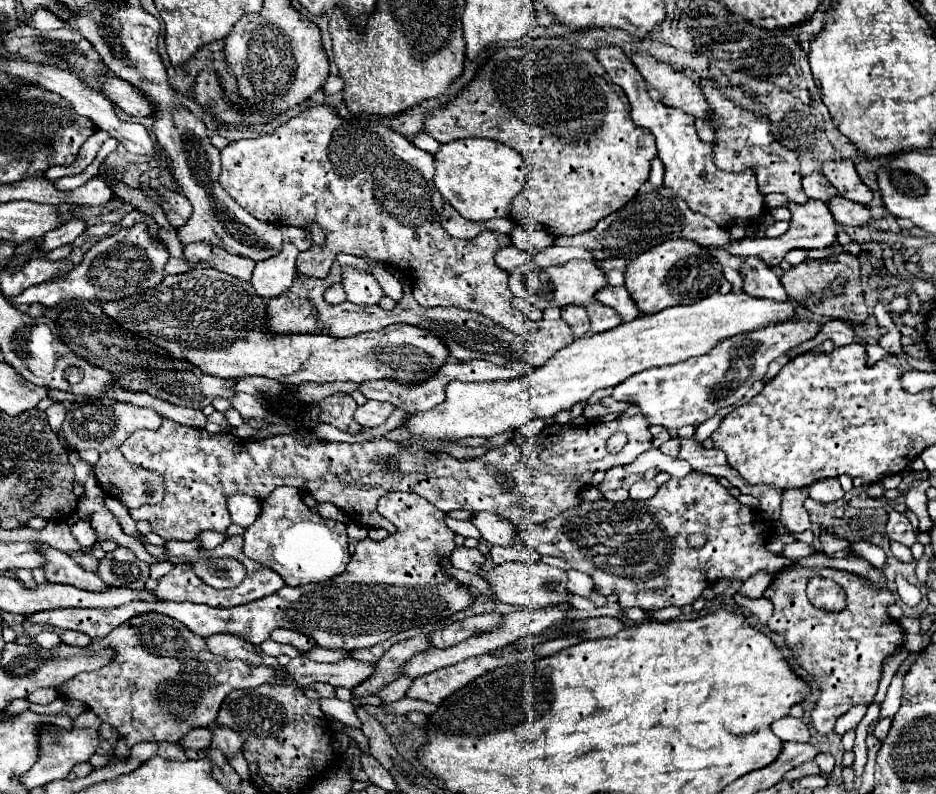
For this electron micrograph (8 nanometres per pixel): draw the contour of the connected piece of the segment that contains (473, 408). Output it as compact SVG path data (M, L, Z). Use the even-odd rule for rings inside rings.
M716 292L690 306L674 306L650 316L638 316L604 334L586 334L556 352L546 366L536 368L524 378L508 382L452 380L446 386L446 400L428 412L412 414L406 428L424 440L444 442L448 438L468 436L490 438L510 428L520 428L534 416L540 416L546 420L546 424L552 424L554 414L588 400L600 388L614 388L632 374L654 366L678 364L692 356L708 354L708 350L712 350L712 346L724 338L788 322L796 318L798 308L806 308L806 304L794 300L772 302L748 296L744 292Z

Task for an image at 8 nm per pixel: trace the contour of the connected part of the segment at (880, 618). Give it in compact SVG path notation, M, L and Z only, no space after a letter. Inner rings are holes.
M792 566L774 576L764 598L774 604L774 614L768 620L768 626L784 636L798 664L806 668L822 690L820 700L810 712L810 726L818 734L828 736L844 712L856 704L870 704L874 700L882 676L882 662L902 644L904 630L886 612L886 608L894 604L894 594L888 590L876 590L870 582L846 570L810 570L804 566ZM812 576L824 576L838 582L848 596L846 610L832 614L812 606L806 596L806 584Z

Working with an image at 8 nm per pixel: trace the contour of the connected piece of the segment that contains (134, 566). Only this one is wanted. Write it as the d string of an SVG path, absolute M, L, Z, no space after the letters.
M116 548L108 552L98 566L100 578L108 586L124 586L132 590L142 590L144 582L150 578L150 566L134 556L128 548Z

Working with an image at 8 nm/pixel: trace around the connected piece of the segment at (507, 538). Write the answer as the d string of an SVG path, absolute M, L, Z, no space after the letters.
M480 512L480 514L472 514L470 522L480 530L482 534L482 540L488 544L488 546L494 546L494 544L500 544L500 546L508 546L514 542L516 538L516 528L500 518L498 514L488 514L488 512Z

